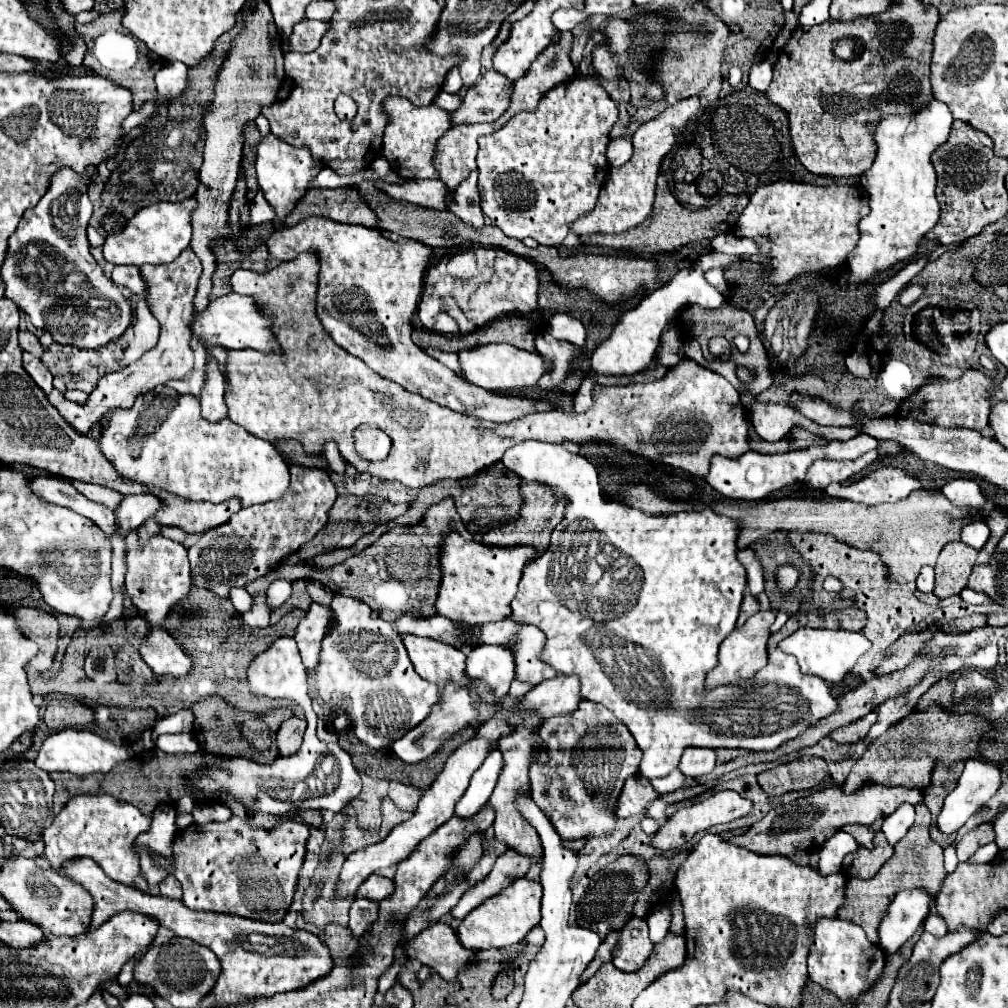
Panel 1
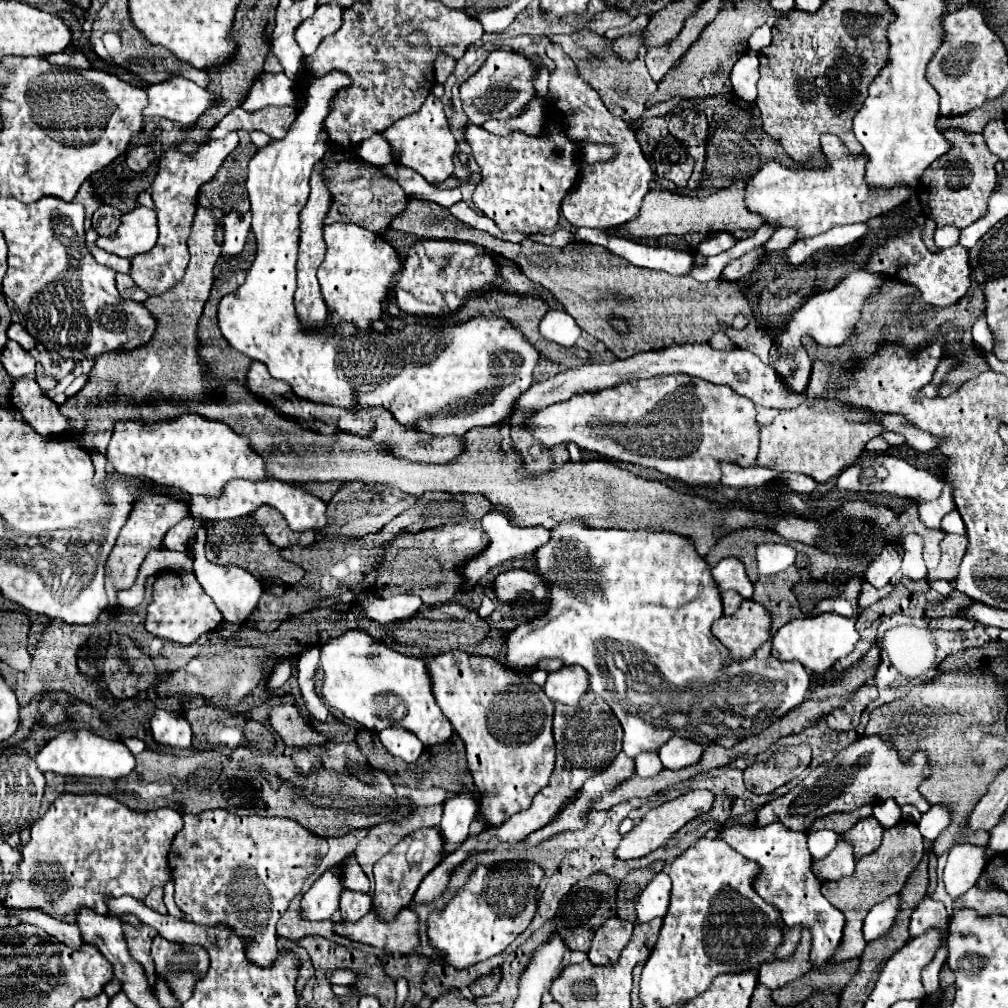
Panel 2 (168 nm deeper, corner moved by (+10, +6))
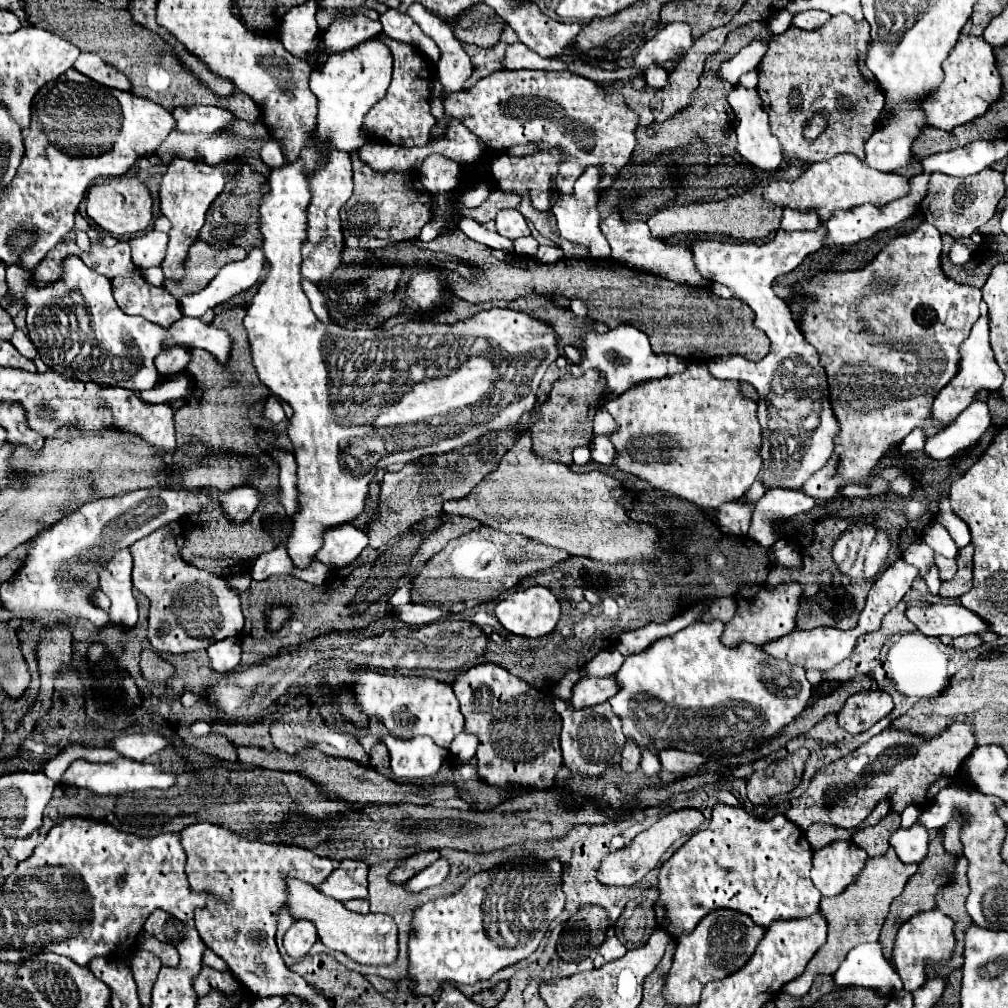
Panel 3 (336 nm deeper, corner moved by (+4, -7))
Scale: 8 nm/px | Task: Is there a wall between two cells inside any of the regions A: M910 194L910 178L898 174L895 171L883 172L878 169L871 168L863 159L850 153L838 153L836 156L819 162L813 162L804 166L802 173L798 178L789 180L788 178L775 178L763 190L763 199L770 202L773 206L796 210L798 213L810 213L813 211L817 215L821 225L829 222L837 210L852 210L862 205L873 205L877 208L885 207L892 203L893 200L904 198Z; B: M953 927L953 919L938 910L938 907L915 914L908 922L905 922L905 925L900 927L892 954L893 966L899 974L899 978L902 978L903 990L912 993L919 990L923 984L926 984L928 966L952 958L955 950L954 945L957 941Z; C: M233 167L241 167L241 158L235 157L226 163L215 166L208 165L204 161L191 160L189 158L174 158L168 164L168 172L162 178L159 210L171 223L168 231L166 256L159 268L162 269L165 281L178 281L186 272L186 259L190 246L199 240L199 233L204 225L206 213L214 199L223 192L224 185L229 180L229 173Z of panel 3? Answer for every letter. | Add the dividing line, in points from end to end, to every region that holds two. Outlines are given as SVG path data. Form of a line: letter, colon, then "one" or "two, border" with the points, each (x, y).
A: one
B: one
C: one

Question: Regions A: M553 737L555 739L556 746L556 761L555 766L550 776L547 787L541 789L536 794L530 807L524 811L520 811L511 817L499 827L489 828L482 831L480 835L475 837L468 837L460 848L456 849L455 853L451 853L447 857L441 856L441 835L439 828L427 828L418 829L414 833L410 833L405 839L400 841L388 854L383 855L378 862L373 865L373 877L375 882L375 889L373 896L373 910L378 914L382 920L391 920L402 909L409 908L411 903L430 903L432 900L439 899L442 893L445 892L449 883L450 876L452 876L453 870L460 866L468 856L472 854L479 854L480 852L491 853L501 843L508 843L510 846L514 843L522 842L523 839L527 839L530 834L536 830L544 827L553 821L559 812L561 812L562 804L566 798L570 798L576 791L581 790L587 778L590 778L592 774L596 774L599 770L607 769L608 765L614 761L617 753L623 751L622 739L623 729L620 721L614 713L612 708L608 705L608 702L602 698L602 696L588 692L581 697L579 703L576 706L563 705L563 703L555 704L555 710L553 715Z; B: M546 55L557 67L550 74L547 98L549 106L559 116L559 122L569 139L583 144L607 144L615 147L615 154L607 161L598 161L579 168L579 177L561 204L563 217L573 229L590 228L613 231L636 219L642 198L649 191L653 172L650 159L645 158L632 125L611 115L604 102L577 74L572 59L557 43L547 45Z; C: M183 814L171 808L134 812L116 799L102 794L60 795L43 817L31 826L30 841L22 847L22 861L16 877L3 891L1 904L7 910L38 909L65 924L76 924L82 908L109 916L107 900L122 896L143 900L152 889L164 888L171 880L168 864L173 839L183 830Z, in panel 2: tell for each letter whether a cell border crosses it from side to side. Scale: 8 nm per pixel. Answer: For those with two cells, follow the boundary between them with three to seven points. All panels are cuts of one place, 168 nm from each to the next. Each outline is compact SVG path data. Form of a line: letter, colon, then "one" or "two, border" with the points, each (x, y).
A: two, border (443, 858), (419, 883), (412, 898), (413, 901)
B: one
C: one

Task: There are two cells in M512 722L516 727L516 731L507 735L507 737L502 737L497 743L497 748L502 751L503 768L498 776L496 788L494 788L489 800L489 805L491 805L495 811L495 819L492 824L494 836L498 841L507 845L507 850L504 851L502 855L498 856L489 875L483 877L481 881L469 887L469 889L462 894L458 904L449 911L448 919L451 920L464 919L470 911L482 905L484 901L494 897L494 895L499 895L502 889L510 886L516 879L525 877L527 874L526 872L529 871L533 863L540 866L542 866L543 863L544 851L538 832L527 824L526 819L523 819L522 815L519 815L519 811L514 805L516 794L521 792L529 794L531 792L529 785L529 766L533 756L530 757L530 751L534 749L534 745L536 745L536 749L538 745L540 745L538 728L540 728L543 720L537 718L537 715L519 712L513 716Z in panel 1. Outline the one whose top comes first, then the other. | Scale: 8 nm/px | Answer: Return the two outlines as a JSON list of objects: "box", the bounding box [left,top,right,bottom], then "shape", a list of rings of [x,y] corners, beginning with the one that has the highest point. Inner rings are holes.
[{"box":[489,712,544,866],"shape":[[[519,712],[513,716],[512,722],[516,727],[516,731],[507,735],[507,737],[502,737],[497,743],[497,748],[502,751],[503,768],[498,776],[496,788],[494,788],[489,800],[489,805],[495,811],[495,819],[492,827],[494,828],[494,836],[498,841],[505,843],[510,850],[516,851],[520,855],[531,859],[531,862],[536,865],[542,866],[544,851],[538,832],[527,824],[526,819],[523,819],[522,815],[519,815],[519,811],[514,805],[514,799],[516,794],[521,792],[529,794],[531,792],[529,785],[529,766],[533,756],[530,757],[530,751],[534,749],[534,745],[536,745],[536,749],[540,745],[538,728],[540,728],[543,720],[537,718],[537,715]]]},{"box":[448,848,532,919],"shape":[[[507,848],[496,859],[489,875],[462,894],[458,904],[449,911],[448,919],[464,919],[470,911],[482,905],[484,901],[499,895],[502,889],[510,886],[516,879],[525,877],[532,865],[531,859]]]}]

